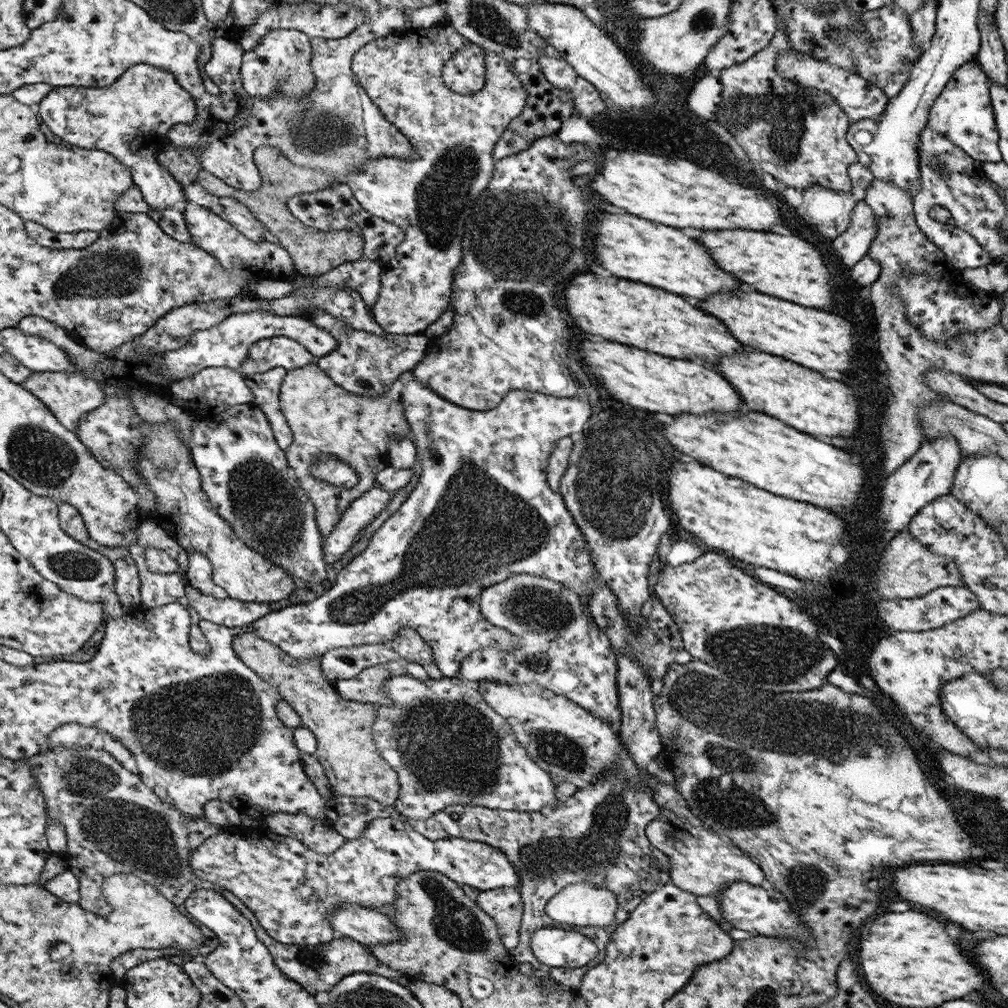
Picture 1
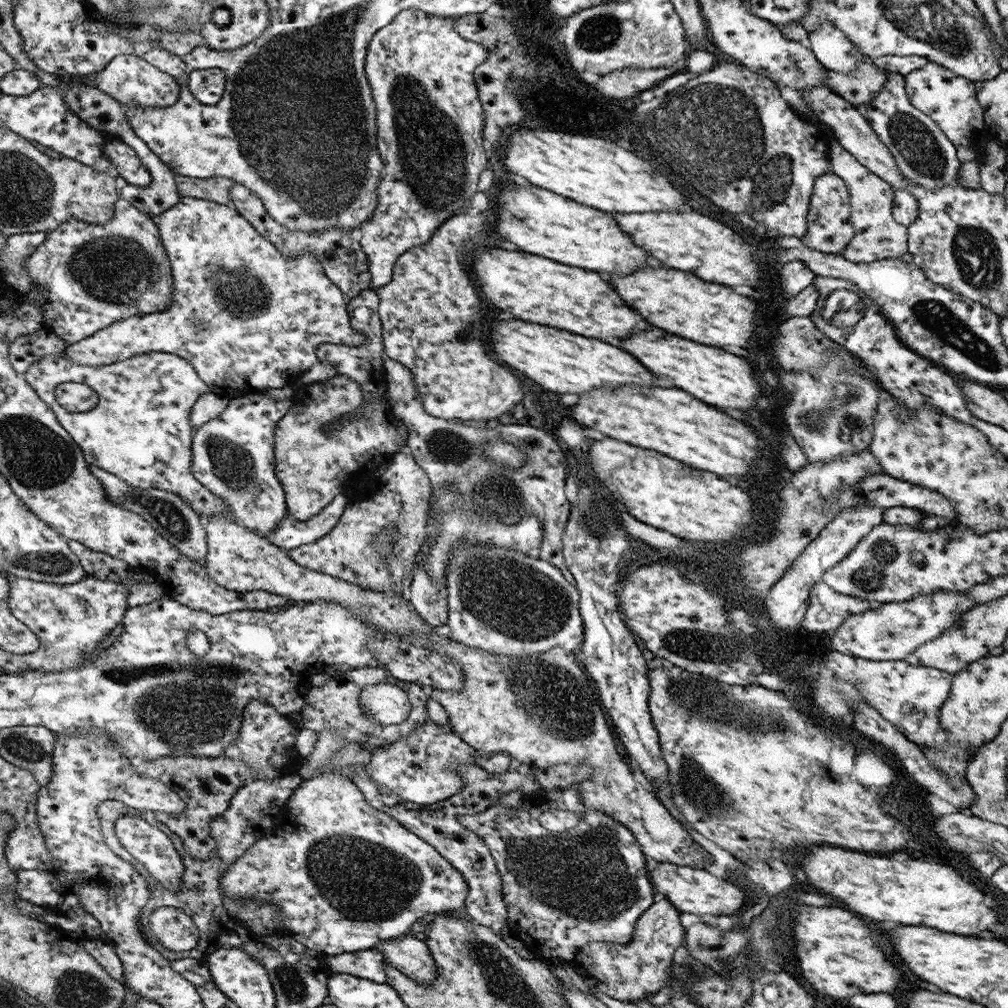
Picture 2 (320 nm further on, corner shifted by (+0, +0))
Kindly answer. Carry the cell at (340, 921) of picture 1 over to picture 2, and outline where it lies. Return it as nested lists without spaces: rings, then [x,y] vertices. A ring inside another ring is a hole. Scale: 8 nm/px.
[[[407,934],[400,938],[382,941],[376,950],[390,965],[403,971],[408,978],[424,986],[436,980],[436,963],[426,941]]]

